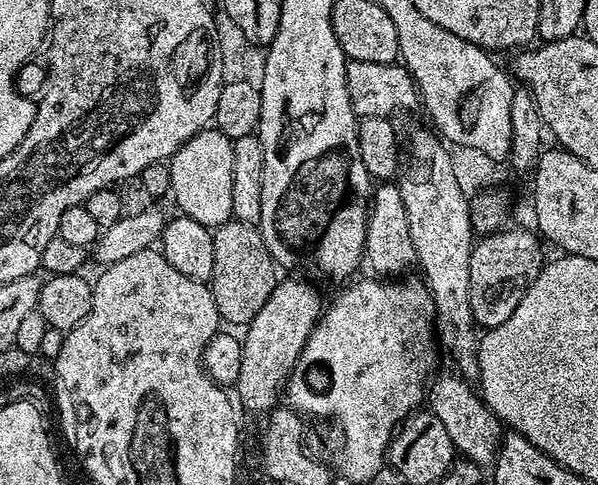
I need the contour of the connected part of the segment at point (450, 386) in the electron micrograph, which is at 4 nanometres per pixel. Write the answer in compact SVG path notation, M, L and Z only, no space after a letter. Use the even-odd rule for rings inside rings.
M447 373L444 377L434 378L435 386L433 381L429 389L430 412L435 413L437 419L441 419L445 431L449 431L449 439L453 439L456 450L466 460L480 467L490 466L498 458L499 446L503 444L505 436L505 426L463 377L453 373L452 375Z

